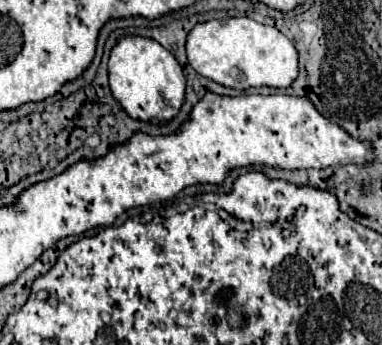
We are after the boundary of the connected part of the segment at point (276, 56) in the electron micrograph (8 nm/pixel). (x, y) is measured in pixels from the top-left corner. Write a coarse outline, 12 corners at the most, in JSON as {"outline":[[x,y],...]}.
{"outline":[[249,17],[197,23],[187,61],[233,89],[285,89],[297,49]]}

